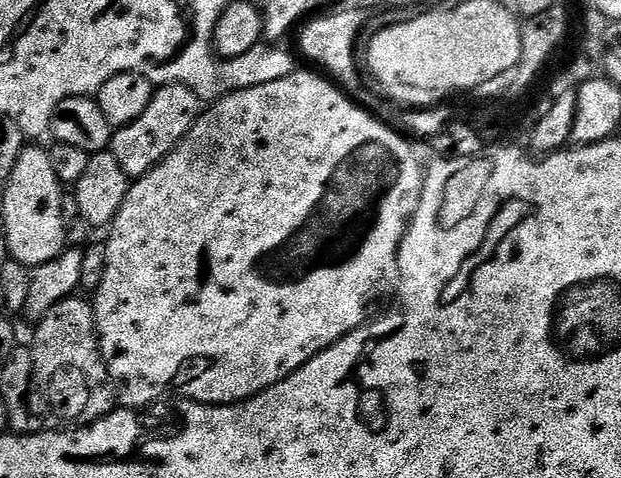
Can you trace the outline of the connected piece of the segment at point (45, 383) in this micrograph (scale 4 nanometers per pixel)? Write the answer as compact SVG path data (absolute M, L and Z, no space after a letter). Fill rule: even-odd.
M72 296L61 300L55 307L38 319L35 330L35 346L30 347L35 361L35 384L40 399L47 401L47 406L68 427L90 426L92 422L105 417L117 406L117 395L111 381L111 374L107 370L107 363L103 361L103 351L99 348L99 336L95 324L95 311L92 303L80 296Z

